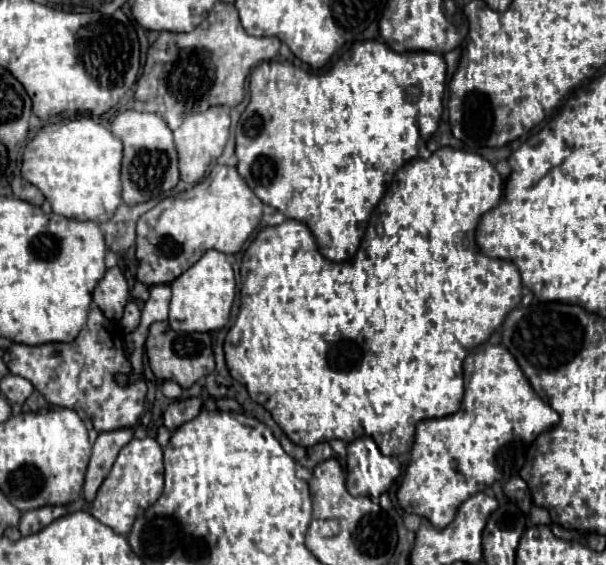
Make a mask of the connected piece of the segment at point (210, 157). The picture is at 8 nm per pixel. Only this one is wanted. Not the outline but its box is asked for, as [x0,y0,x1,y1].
[173,106,229,184]

